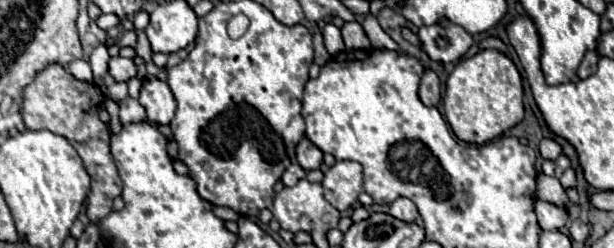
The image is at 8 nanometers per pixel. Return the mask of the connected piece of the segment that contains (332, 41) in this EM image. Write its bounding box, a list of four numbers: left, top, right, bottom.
[322,23,344,55]

